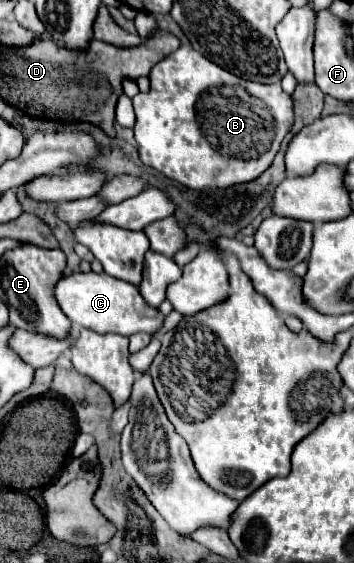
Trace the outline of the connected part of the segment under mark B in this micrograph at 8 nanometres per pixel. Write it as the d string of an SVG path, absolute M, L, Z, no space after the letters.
M180 45L174 53L170 53L170 57L164 57L162 61L158 61L158 65L154 65L150 69L150 91L148 93L138 93L132 103L134 103L134 111L136 111L136 125L134 125L134 133L136 133L136 141L138 141L138 155L140 161L160 173L164 173L168 179L182 183L188 189L228 189L230 185L242 185L246 181L254 181L254 177L260 177L264 173L266 167L270 167L270 161L276 157L282 139L290 133L292 123L294 123L294 113L292 113L292 97L288 93L284 93L284 89L280 85L260 85L260 83L252 83L252 81L244 81L228 71L224 71L222 67L218 67L216 63L208 61L204 55L200 55L198 51L194 51L190 45Z

